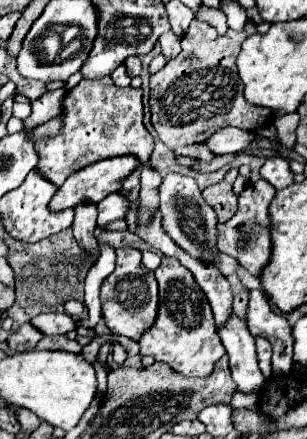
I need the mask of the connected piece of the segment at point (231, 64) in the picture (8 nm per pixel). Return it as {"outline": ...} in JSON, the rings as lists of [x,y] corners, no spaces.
{"outline":[[[195,18],[181,38],[181,54],[151,76],[151,122],[171,150],[205,142],[215,130],[225,126],[255,132],[275,118],[269,108],[249,104],[243,96],[245,86],[237,72],[237,56],[241,44],[253,32],[257,32],[257,24],[249,20],[241,32],[227,30],[221,36],[213,26]]]}

